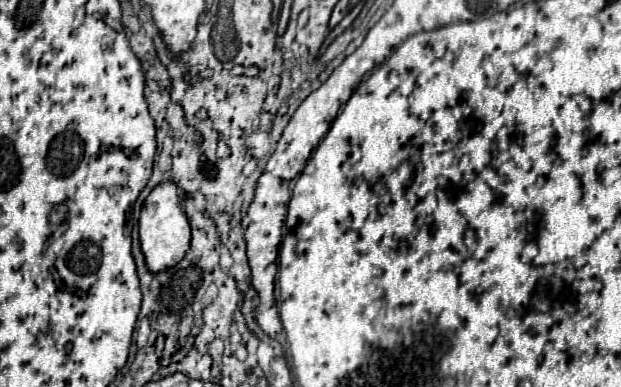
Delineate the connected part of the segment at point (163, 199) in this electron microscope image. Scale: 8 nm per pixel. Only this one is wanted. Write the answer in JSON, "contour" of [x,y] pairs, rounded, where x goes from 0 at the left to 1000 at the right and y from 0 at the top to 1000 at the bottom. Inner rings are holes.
{"contour":[[[264,468],[245,488],[245,499],[232,519],[222,576],[225,576],[225,597],[229,597],[225,602],[229,654],[235,664],[235,685],[245,705],[264,700],[293,674],[296,654],[306,643],[306,576],[293,540],[293,519],[290,519],[283,473]]]}

